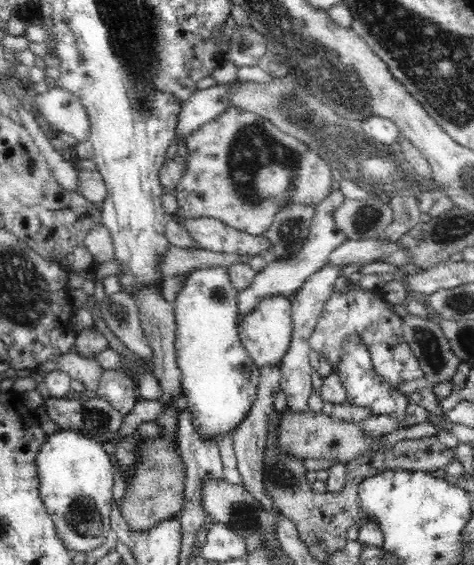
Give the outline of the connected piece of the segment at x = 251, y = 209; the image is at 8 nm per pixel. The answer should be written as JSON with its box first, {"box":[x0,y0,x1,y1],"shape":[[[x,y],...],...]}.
{"box":[172,105,336,235],"shape":[[[233,105],[215,120],[195,130],[186,141],[189,157],[180,184],[172,191],[177,198],[180,222],[213,217],[251,235],[262,235],[273,222],[275,214],[289,204],[317,206],[331,192],[336,172],[319,154],[305,144],[275,127],[267,118],[246,112]]]}

